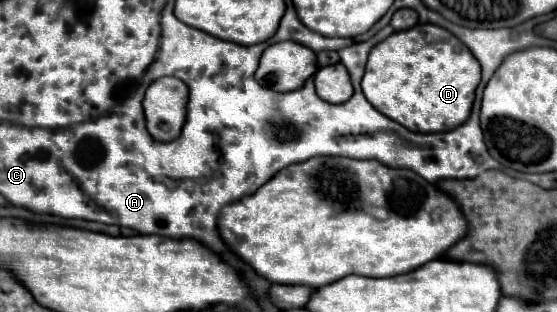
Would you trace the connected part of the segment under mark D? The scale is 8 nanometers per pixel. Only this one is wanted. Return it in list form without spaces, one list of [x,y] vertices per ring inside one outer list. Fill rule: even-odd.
[[[416,24],[414,28],[394,32],[384,42],[376,44],[370,52],[366,74],[362,78],[362,90],[368,102],[394,122],[404,124],[412,132],[448,132],[464,124],[470,118],[474,90],[478,84],[480,64],[474,54],[452,32],[436,24]]]

